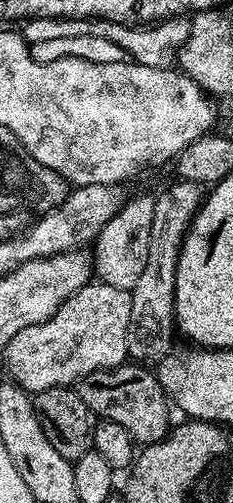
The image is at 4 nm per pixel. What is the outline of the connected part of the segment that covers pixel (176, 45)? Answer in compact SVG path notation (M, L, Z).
M185 16L168 19L150 25L148 28L138 28L133 24L112 22L106 18L30 18L24 23L23 37L32 44L43 40L62 39L64 37L95 37L99 40L109 40L125 50L132 61L144 66L164 66L174 61L175 55L185 45L189 35L190 19Z

